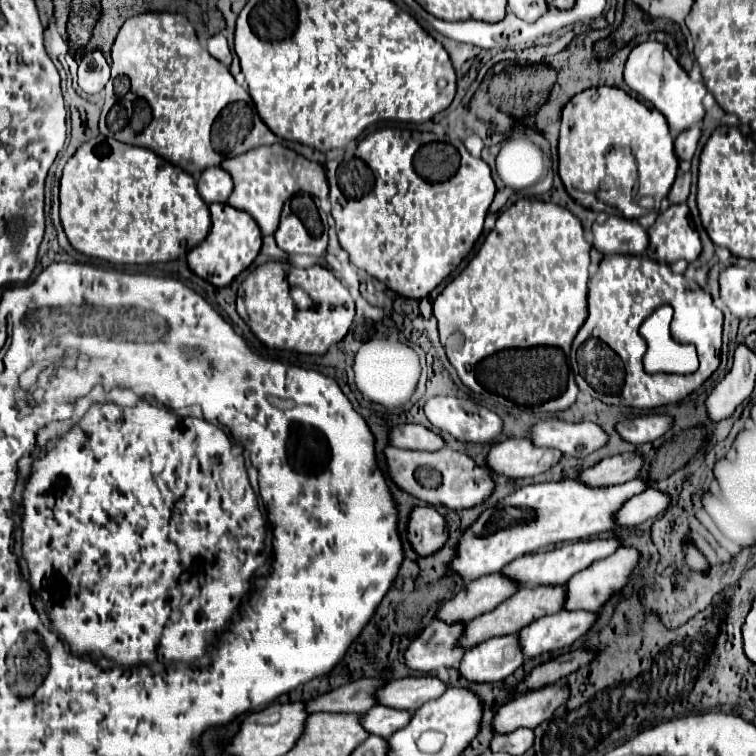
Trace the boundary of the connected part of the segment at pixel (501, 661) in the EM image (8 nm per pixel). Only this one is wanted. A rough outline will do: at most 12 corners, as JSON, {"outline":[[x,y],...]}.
{"outline":[[517,634],[469,650],[459,672],[473,682],[513,674],[525,656]]}

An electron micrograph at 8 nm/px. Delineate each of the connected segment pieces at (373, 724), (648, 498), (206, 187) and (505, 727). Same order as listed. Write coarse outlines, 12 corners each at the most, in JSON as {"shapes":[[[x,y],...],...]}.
{"shapes":[[[373,706],[363,716],[367,732],[389,738],[409,724],[409,710]],[[647,488],[617,512],[619,526],[637,524],[665,512],[669,494]],[[221,166],[201,172],[197,190],[207,204],[227,202],[233,180]],[[565,680],[521,692],[493,720],[499,734],[537,728],[569,698]]]}

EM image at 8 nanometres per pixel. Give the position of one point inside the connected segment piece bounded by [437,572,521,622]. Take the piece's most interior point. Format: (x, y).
(481, 595)

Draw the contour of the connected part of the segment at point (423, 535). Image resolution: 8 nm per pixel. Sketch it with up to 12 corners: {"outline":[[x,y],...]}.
{"outline":[[417,506],[407,538],[419,556],[449,540],[447,520],[433,506]]}

